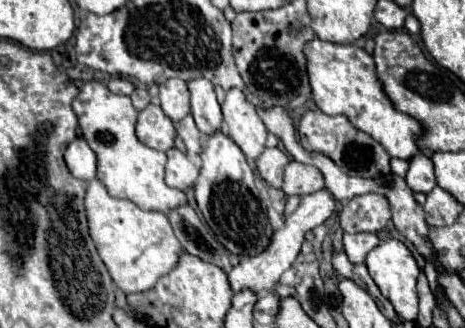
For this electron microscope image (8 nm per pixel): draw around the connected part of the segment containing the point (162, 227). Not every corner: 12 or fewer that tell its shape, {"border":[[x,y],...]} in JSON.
{"border":[[87,184],[89,234],[113,282],[143,292],[179,240],[163,212]]}

